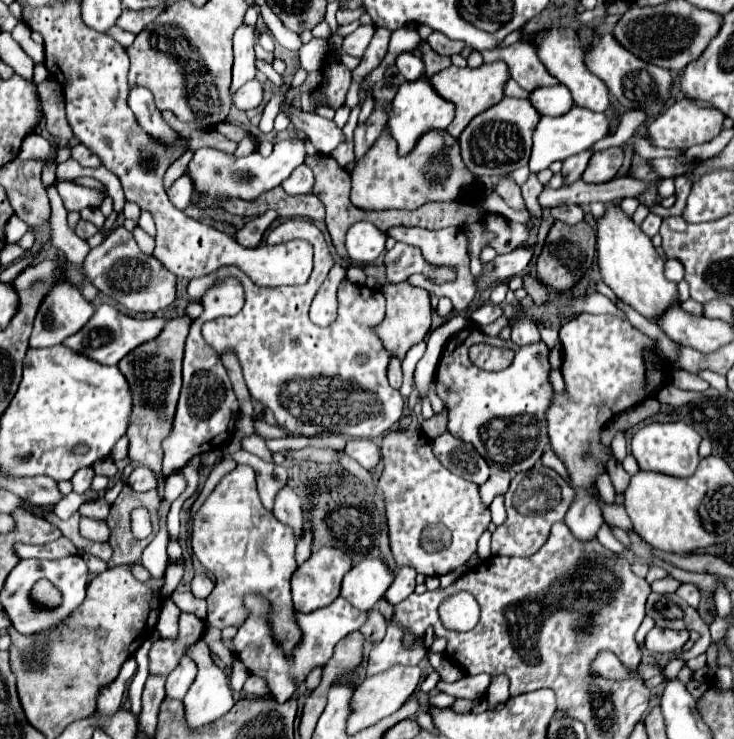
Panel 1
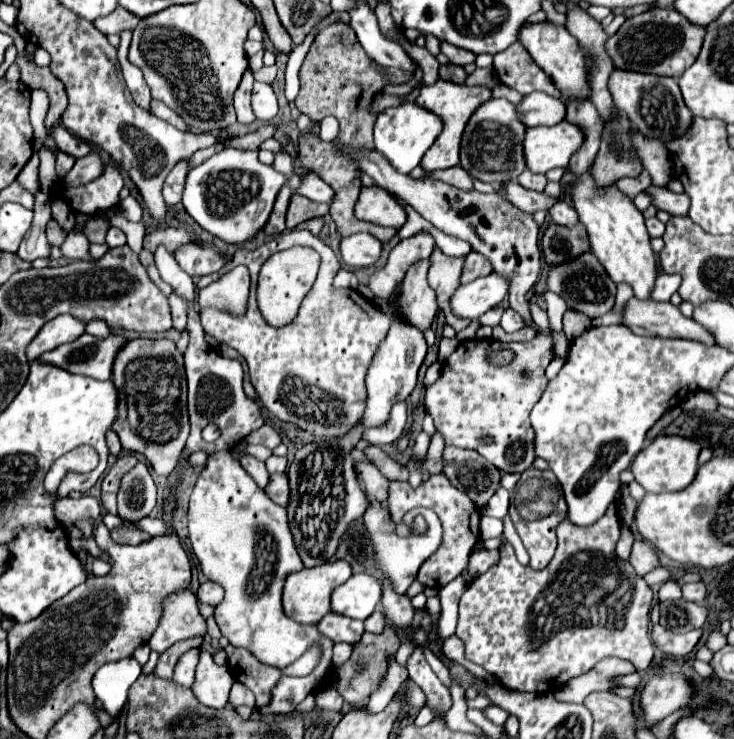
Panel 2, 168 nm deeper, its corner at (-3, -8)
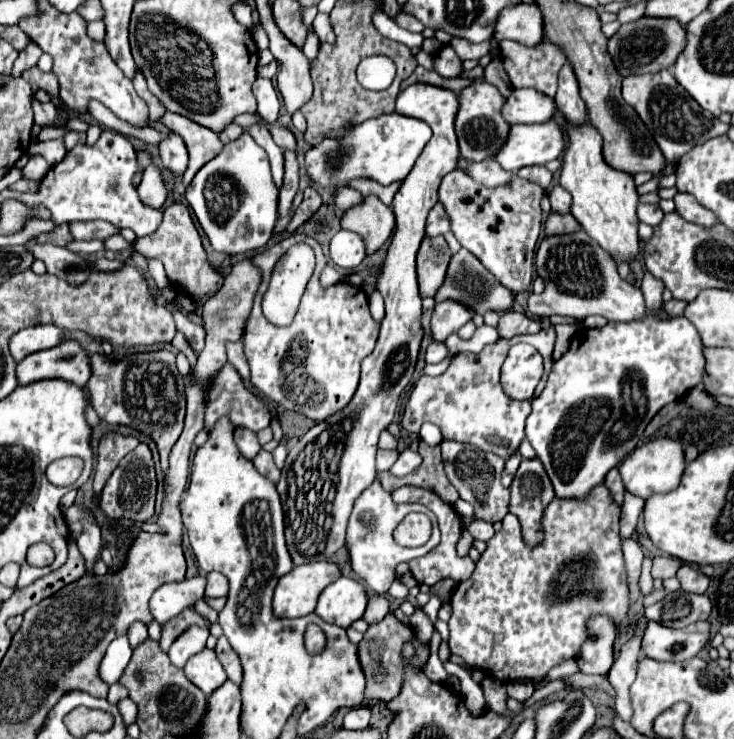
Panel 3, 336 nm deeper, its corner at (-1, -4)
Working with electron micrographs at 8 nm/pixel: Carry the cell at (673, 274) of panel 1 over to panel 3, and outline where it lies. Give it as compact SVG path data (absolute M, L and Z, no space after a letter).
M646 271L640 289L648 309L646 319L632 323L606 323L598 329L578 329L578 335L572 337L566 355L554 363L544 391L532 399L532 413L526 421L526 439L544 463L556 497L588 497L596 485L604 483L606 473L612 467L618 467L624 457L638 447L650 419L664 405L678 401L688 389L702 383L706 357L698 331L686 317L660 321L657 312L662 306L662 293L666 287L658 281L658 277Z

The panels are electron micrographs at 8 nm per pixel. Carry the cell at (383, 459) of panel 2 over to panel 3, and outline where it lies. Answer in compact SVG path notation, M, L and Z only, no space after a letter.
M404 449L398 457L398 461L390 467L390 473L396 475L396 477L406 477L410 475L418 465L422 463L422 457L410 449Z

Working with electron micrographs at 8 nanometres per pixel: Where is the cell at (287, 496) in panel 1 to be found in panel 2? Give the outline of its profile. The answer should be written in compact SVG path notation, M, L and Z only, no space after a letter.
M272 473L264 491L268 493L268 497L272 497L272 501L286 507L288 505L288 495L290 495L286 473Z

